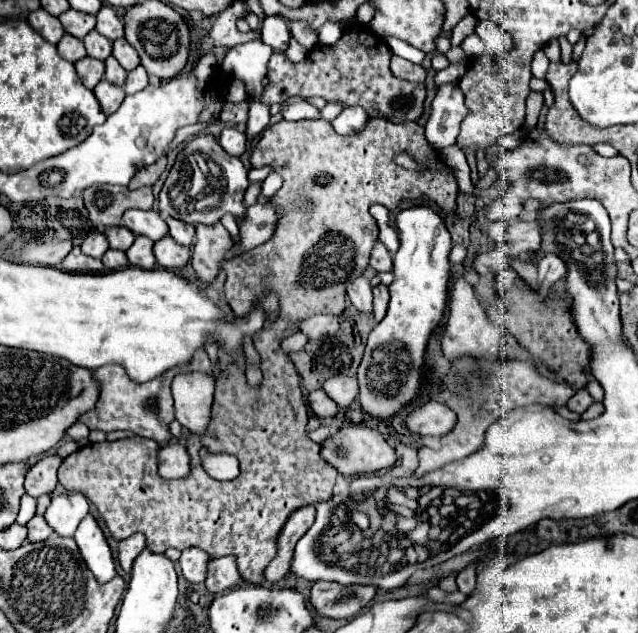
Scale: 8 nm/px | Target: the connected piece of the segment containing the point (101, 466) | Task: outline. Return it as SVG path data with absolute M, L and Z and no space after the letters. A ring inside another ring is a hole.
M371 118L371 126L365 126L363 132L353 136L341 136L325 120L281 120L263 130L261 140L257 142L251 154L251 166L263 168L271 166L283 178L283 186L269 198L273 204L285 210L277 220L275 234L265 244L223 262L227 272L225 280L225 298L235 314L245 314L251 310L253 300L261 288L273 288L279 294L281 316L261 330L255 336L255 348L261 356L263 382L259 388L249 388L245 384L245 372L237 364L229 364L225 372L219 374L215 384L213 416L205 436L191 434L187 440L191 456L191 474L183 480L163 480L157 474L155 450L157 442L131 436L115 442L87 444L67 456L59 468L59 484L67 492L81 492L97 508L111 536L121 542L135 532L143 532L147 538L147 548L151 552L163 554L167 548L189 548L197 546L209 554L209 558L221 558L227 554L237 556L237 566L245 582L263 584L263 570L277 556L277 536L285 526L291 512L301 506L319 504L331 498L335 486L337 470L319 456L319 446L307 438L307 408L299 388L299 374L291 358L281 350L281 340L297 334L301 322L315 314L341 314L345 310L345 288L351 280L363 274L369 264L373 244L377 242L377 222L369 214L373 204L383 204L387 208L397 208L401 202L435 202L443 212L455 214L457 210L457 178L443 164L439 152L427 142L425 128L417 122L393 124L389 120ZM397 154L409 154L421 170L407 170L395 164ZM299 198L307 198L311 206L307 210L291 210L289 204ZM205 446L213 454L233 454L239 460L239 476L229 482L211 478L201 462L199 450Z

